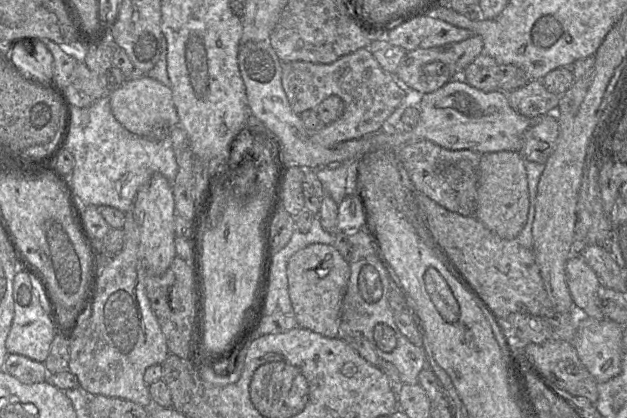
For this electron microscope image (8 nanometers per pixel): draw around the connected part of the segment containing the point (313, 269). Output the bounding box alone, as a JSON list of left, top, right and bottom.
[287,244,350,338]

